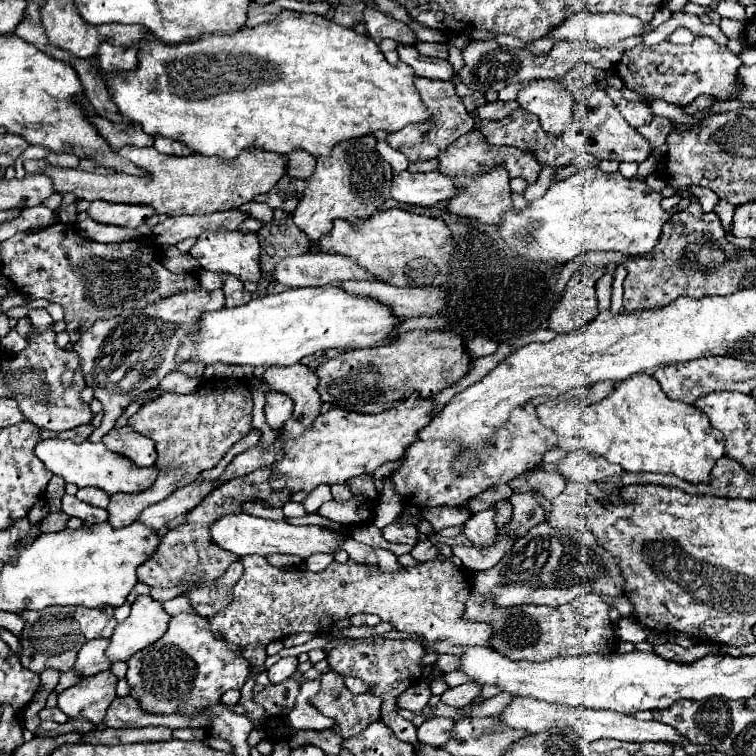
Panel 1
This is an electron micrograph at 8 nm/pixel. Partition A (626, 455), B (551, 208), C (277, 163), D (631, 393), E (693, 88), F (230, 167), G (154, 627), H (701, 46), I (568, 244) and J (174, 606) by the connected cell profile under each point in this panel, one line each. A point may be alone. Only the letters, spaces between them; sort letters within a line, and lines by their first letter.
A D
B I
C F
E H
G
J

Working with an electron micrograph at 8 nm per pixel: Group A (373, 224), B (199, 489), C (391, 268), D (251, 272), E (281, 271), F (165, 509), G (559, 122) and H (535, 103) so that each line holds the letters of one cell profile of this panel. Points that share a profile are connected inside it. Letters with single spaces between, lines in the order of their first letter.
A C
B F
D
E
G H

